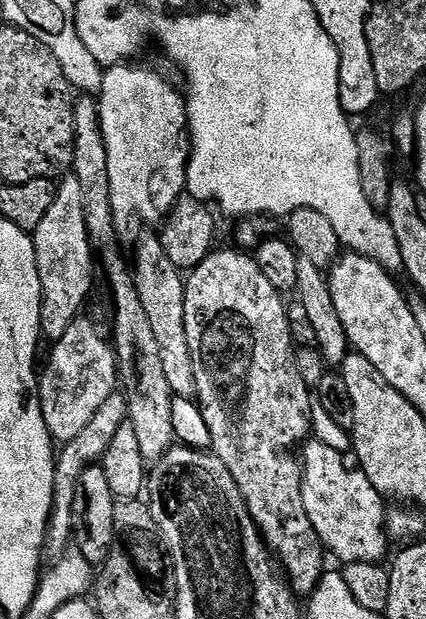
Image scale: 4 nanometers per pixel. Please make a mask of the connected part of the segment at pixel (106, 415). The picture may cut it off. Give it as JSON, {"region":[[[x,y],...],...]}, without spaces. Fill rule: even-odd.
{"region":[[[117,393],[106,397],[102,409],[94,413],[94,417],[74,441],[63,444],[56,456],[54,469],[54,501],[52,502],[52,519],[48,522],[48,541],[46,544],[49,552],[63,553],[69,550],[73,542],[72,526],[74,525],[74,493],[78,493],[78,481],[88,467],[97,466],[103,460],[106,448],[110,446],[111,439],[117,435],[118,429],[128,422],[128,403],[123,394]]]}

